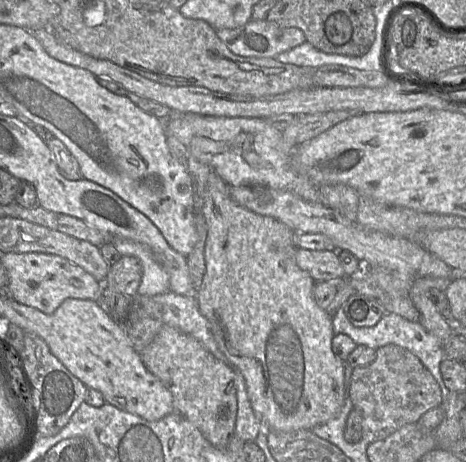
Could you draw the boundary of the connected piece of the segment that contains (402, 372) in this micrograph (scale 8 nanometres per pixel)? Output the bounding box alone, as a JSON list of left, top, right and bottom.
[348,344,442,444]

